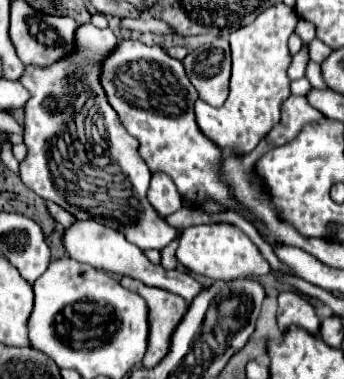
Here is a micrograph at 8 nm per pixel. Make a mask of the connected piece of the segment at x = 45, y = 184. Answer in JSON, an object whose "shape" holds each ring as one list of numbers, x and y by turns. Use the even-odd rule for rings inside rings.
{"shape":[[88,23,76,31,76,43,76,53,64,59,64,63,44,67,44,71,40,71,40,67,26,67,24,79,20,79,20,83,32,93,32,99,24,107,24,143,28,155,20,163,22,183,38,197,58,203,76,219,94,219,106,227,118,229,142,251,160,251,178,235,178,231,150,205,146,191,152,173,138,155,136,139,128,135,100,87,100,59,96,59,96,55,108,55,118,39,110,29,98,29],[74,119,74,127,68,129,68,123],[104,127,108,135,104,135],[60,141,64,161,60,157],[70,161,78,163,82,177,70,171]]}

